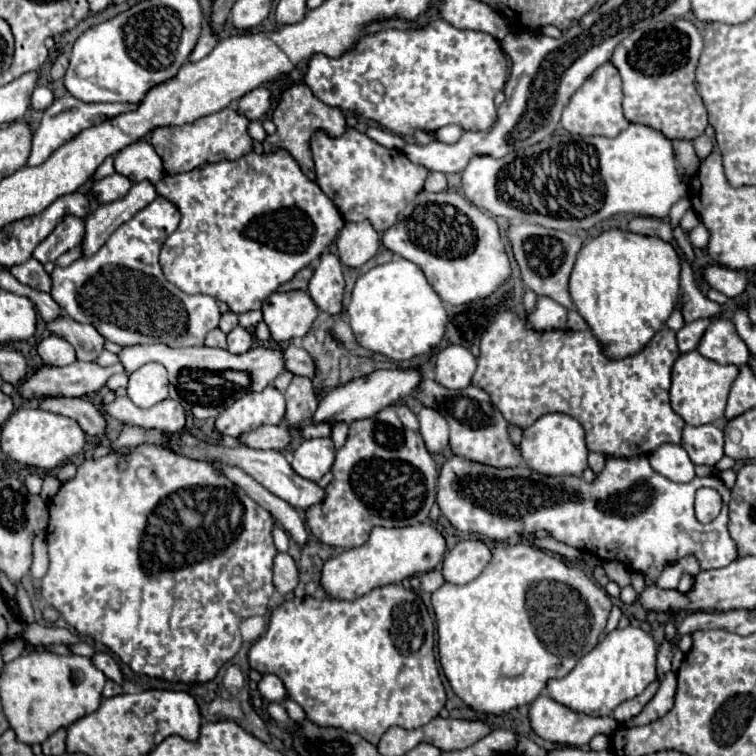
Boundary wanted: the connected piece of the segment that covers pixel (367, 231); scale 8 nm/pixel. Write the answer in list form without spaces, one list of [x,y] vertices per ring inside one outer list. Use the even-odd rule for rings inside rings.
[[[368,220],[364,222],[346,222],[336,240],[340,262],[352,268],[366,264],[380,246],[380,236]]]

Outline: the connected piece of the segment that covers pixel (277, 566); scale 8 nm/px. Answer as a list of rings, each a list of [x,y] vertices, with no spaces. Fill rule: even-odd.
[[[278,554],[274,558],[274,586],[284,596],[298,586],[298,568],[290,554]]]

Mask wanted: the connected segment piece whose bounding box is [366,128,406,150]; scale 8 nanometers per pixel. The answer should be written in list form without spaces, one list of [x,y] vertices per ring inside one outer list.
[[[368,128],[368,130],[366,130],[366,136],[368,136],[370,140],[376,140],[376,144],[380,144],[380,146],[384,146],[384,148],[396,148],[396,150],[402,150],[404,144],[406,144],[400,136],[390,134],[390,132],[382,130],[382,128]]]

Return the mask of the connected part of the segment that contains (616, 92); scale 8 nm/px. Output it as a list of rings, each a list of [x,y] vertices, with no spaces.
[[[610,62],[592,72],[592,76],[570,96],[570,102],[564,106],[560,124],[570,134],[594,134],[604,138],[614,138],[630,126],[622,114],[622,80]]]

